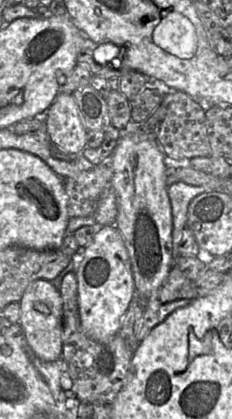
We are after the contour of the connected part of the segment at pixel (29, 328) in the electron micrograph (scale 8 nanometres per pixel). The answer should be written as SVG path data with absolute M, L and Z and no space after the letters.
M38 279L29 284L20 300L20 325L36 356L46 362L56 361L63 349L63 301L52 282Z

